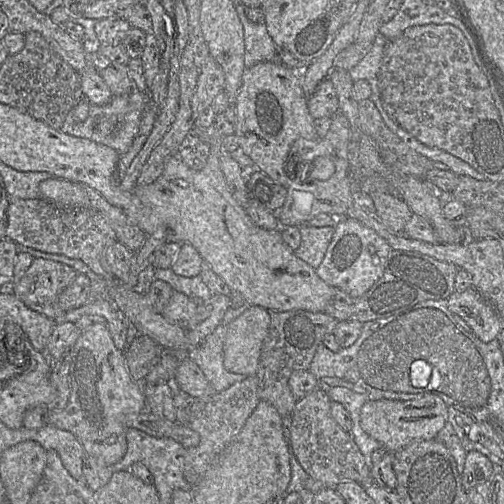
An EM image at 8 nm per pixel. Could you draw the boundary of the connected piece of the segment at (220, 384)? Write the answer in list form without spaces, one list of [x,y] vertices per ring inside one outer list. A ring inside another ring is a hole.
[[[221,323],[196,348],[189,351],[189,358],[199,366],[214,392],[223,391],[247,377],[229,372],[224,367],[223,345],[226,330],[227,327]]]

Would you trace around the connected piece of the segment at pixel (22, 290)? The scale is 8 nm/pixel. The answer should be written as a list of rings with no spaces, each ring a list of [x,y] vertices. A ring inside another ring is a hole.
[[[33,258],[24,275],[13,285],[12,293],[28,308],[60,321],[66,312],[59,307],[58,296],[77,275],[66,264]]]

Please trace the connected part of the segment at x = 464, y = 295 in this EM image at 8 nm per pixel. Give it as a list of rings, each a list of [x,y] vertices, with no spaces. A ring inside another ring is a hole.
[[[473,287],[464,292],[454,292],[447,299],[451,312],[460,316],[485,343],[498,338],[501,317],[492,305]]]

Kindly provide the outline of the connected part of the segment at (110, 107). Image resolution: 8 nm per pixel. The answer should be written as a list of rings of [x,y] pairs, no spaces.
[[[135,88],[127,95],[113,95],[111,101],[105,105],[91,104],[89,116],[84,122],[75,121],[72,109],[60,130],[75,137],[86,138],[107,145],[115,149],[120,155],[123,155],[132,146],[132,142],[139,130],[142,113],[149,100],[148,91],[140,92]]]

